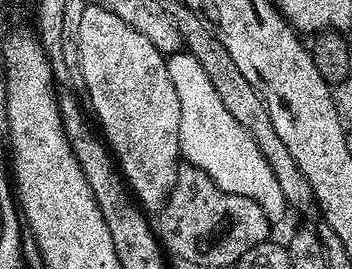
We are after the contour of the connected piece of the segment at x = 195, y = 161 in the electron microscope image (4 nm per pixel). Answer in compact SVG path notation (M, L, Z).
M178 52L167 58L167 71L180 105L180 155L225 192L254 200L268 219L276 220L288 213L289 207L281 192L281 184L277 184L277 176L273 176L273 168L269 168L265 156L261 156L261 148L257 148L249 132L245 132L245 128L233 120L225 104L221 104L221 96L213 92L205 68L197 64L192 54Z

